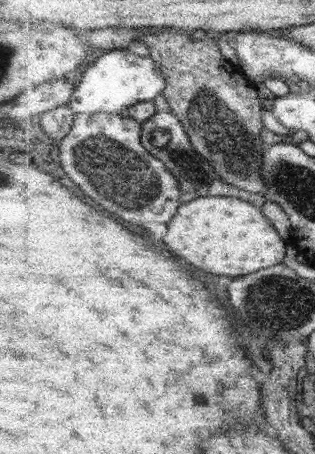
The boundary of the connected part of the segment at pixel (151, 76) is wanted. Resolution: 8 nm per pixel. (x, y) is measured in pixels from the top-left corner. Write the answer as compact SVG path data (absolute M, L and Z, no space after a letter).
M128 49L110 50L88 67L68 104L77 114L119 114L130 106L152 101L163 93L166 86L164 73L152 56L140 57Z

